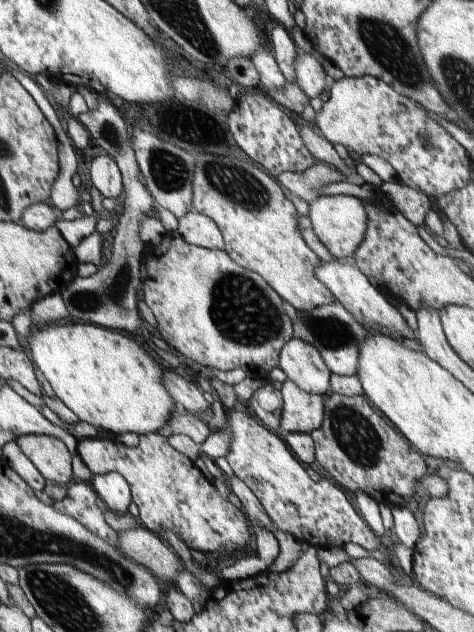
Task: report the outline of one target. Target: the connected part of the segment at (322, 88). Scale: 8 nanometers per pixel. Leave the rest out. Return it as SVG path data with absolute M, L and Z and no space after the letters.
M299 52L295 62L296 84L307 97L324 100L329 93L329 81L323 66L311 54Z

